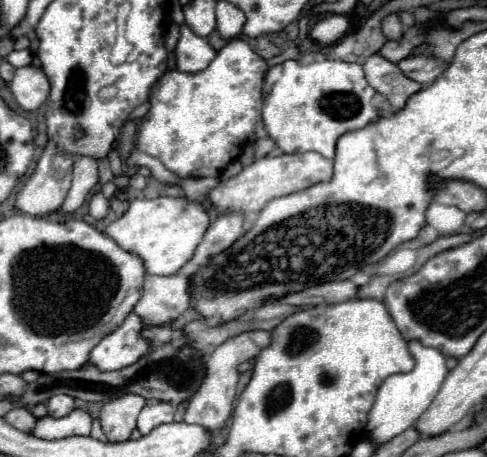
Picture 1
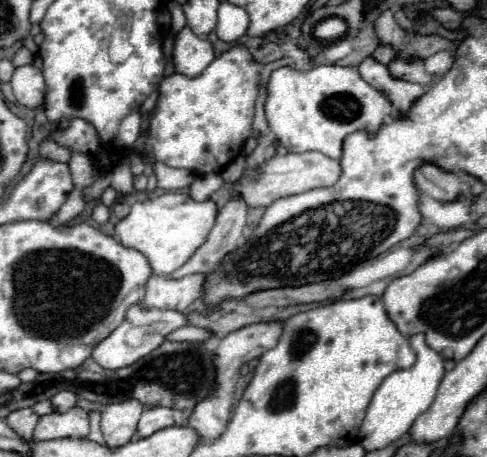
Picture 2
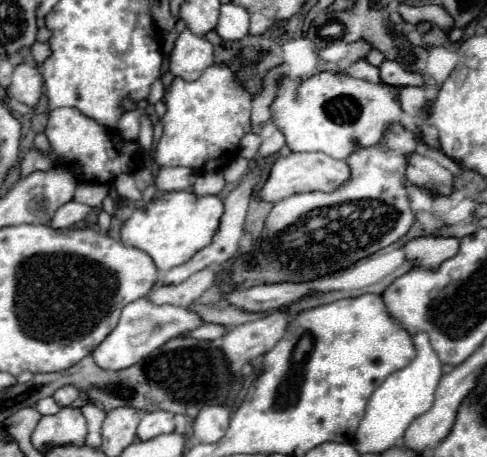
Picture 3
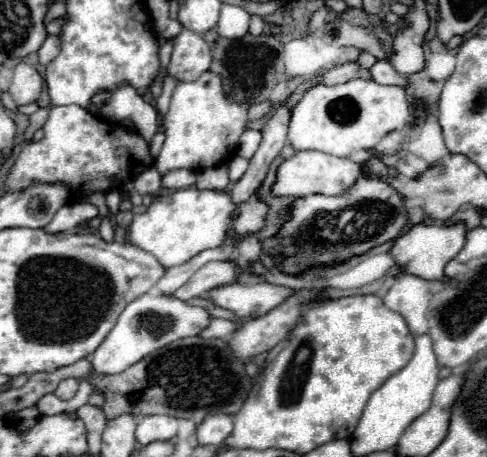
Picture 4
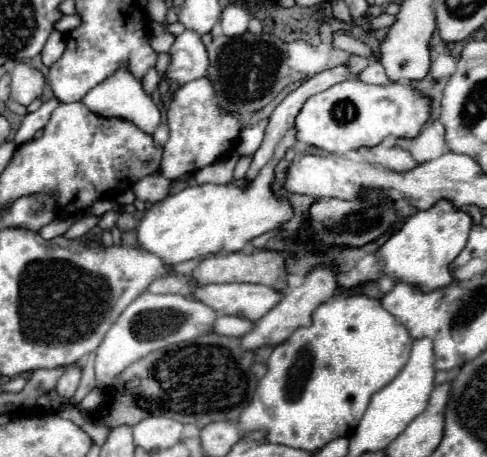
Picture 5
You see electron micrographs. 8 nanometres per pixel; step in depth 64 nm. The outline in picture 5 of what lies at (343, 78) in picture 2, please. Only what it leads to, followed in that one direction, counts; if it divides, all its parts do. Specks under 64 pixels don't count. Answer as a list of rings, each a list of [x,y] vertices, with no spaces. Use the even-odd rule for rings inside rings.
[[[348,78],[324,92],[310,96],[296,116],[296,140],[302,146],[314,146],[330,154],[346,154],[362,146],[372,148],[388,134],[414,138],[430,118],[430,100],[408,84],[364,84],[356,78]]]

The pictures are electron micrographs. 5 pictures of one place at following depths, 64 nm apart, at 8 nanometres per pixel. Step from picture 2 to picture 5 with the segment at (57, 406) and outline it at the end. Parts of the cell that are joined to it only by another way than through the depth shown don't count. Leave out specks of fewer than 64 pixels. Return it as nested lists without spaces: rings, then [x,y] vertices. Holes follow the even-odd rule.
[[[66,366],[66,368],[64,368],[64,376],[58,380],[56,392],[58,392],[62,398],[72,398],[74,392],[76,392],[76,388],[78,388],[80,376],[82,376],[82,370],[80,370],[80,368]]]

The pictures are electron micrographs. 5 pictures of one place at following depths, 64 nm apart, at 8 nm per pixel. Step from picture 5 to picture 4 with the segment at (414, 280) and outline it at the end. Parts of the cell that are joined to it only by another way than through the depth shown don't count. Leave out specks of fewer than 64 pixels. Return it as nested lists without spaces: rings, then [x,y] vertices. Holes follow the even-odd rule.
[[[462,222],[454,224],[454,226],[418,224],[418,226],[412,226],[410,232],[396,238],[394,248],[390,252],[396,256],[396,264],[400,264],[404,272],[416,274],[416,276],[426,278],[426,280],[446,280],[444,266],[462,250],[464,238],[466,238],[466,228]]]

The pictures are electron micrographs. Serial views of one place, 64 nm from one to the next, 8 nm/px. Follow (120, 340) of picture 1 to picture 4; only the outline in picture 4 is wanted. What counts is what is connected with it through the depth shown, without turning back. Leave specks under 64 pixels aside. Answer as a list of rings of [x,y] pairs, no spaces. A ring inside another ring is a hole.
[[[144,294],[124,308],[116,326],[110,330],[110,334],[92,354],[92,366],[98,374],[124,372],[126,368],[130,368],[132,364],[136,364],[150,352],[154,352],[174,340],[180,340],[186,336],[198,336],[198,332],[204,330],[208,326],[208,322],[210,322],[210,316],[200,306],[190,306],[172,296]]]

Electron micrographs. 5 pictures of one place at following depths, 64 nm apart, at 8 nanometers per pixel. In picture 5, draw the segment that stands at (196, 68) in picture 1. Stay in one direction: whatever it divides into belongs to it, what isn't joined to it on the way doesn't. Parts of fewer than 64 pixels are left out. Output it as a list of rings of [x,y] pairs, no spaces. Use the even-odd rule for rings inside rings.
[[[184,30],[170,48],[170,66],[166,70],[166,78],[178,84],[186,84],[206,76],[208,68],[208,52],[200,40],[200,34],[192,30]]]

